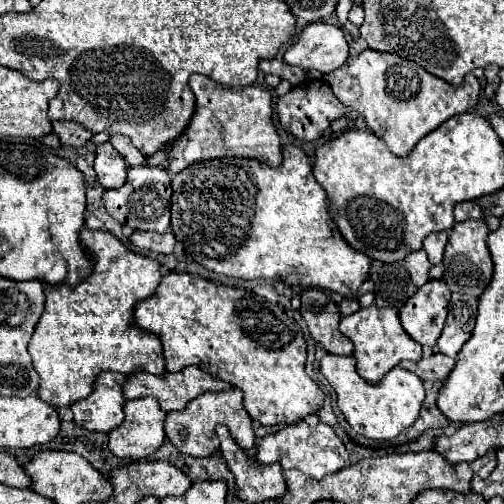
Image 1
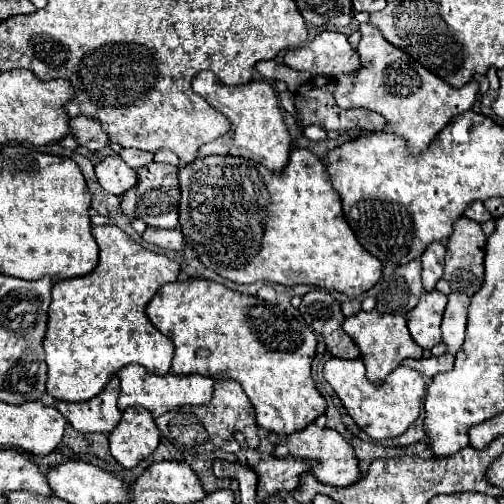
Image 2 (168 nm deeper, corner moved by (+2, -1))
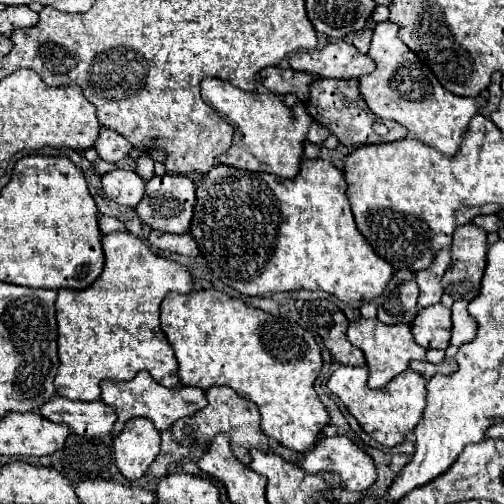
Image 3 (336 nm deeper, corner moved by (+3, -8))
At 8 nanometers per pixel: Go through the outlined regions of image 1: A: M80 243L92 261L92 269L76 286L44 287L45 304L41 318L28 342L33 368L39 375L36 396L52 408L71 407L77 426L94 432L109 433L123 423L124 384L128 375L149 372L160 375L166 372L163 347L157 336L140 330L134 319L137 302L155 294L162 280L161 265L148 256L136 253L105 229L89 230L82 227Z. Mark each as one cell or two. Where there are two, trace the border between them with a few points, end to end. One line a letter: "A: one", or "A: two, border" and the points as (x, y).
A: two, border (127, 375), (121, 371), (104, 371), (94, 381), (90, 393), (74, 401), (69, 406)

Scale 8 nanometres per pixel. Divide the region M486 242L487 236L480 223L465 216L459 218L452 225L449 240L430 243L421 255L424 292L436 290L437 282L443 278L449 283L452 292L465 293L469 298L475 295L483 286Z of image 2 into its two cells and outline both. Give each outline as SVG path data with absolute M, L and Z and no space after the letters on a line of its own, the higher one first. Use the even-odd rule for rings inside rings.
M462 216L452 225L452 235L446 240L447 252L444 257L444 271L442 278L450 285L452 292L465 293L472 297L475 295L484 281L484 254L487 242L486 233L481 224Z
M446 242L430 243L421 255L422 285L424 292L436 290L437 282L442 278L444 271L444 257L447 252Z

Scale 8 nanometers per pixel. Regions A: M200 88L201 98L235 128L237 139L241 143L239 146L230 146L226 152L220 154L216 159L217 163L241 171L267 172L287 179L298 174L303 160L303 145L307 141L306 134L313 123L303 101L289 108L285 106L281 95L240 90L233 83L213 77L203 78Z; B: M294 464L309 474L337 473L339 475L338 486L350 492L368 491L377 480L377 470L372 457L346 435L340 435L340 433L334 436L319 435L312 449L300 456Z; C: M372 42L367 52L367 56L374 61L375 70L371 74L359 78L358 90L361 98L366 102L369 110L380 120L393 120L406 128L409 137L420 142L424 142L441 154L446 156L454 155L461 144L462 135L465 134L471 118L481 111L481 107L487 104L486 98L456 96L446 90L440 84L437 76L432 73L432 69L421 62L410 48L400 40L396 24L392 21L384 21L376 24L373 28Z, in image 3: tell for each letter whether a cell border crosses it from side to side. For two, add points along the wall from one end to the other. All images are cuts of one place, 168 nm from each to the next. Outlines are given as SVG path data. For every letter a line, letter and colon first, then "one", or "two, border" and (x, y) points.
A: one
B: one
C: one

